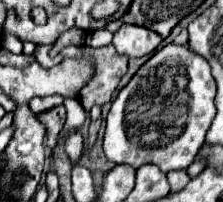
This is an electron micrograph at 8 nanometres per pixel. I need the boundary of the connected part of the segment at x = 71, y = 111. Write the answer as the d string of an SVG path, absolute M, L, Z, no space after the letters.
M65 98L63 105L66 108L66 121L58 136L57 146L67 132L79 129L83 125L87 115L77 98Z

